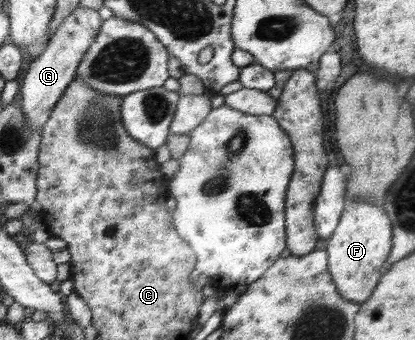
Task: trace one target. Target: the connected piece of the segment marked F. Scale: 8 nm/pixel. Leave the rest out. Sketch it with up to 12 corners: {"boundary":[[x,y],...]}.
{"boundary":[[344,200],[323,243],[340,295],[366,302],[394,231],[380,204]]}

